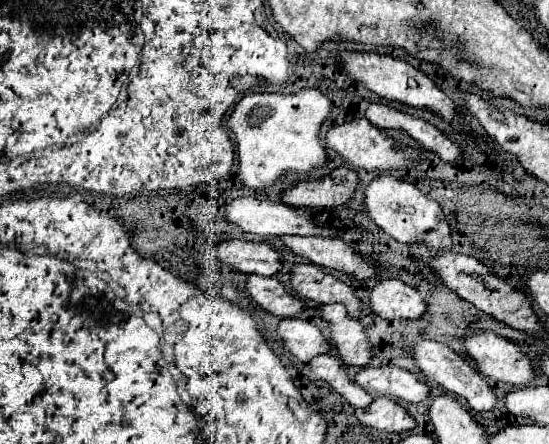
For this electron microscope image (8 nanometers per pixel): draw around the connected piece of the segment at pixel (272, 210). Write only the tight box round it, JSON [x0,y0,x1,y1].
[219,197,329,237]

